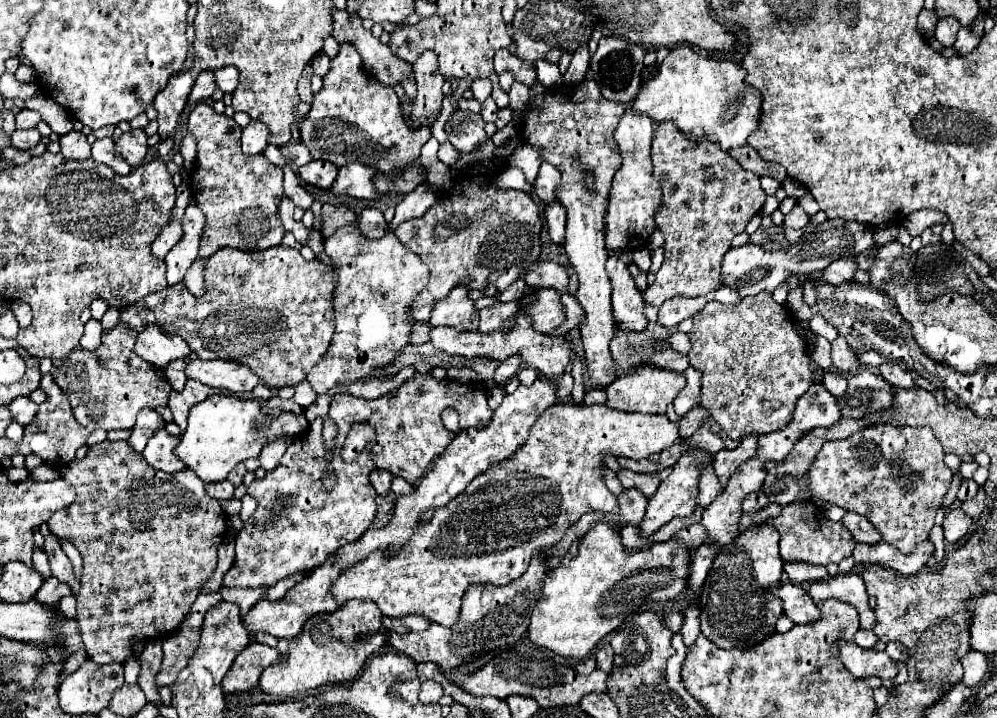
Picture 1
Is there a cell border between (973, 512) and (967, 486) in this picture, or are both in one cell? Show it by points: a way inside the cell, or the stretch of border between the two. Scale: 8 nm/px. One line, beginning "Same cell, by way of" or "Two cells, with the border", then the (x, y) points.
Two cells, with the border (962, 502), (974, 498), (974, 496), (976, 496), (978, 490), (981, 487)

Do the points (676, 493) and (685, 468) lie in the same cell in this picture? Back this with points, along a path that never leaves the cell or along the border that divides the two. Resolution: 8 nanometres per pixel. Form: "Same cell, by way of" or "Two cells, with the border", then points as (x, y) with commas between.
Same cell, by way of (675, 488)

